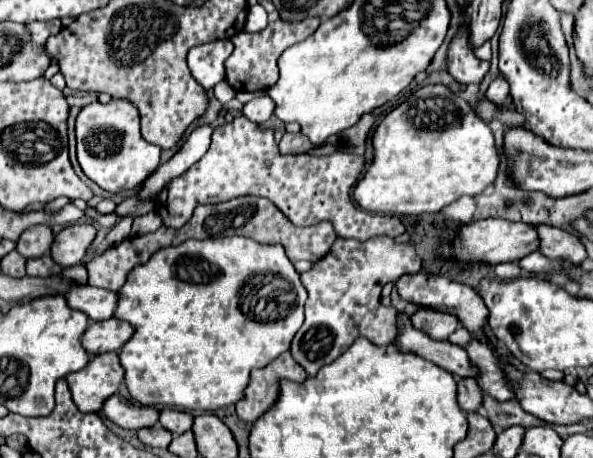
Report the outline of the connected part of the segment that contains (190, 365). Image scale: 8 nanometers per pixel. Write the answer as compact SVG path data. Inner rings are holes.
M214 237L214 239L188 239L182 245L176 247L164 247L158 253L150 257L148 263L138 265L128 273L126 283L122 285L120 291L116 291L118 303L114 309L114 317L128 321L134 325L134 335L126 345L120 349L120 363L126 371L124 381L128 387L130 397L140 403L140 405L170 405L170 407L180 407L186 411L216 411L226 405L234 405L238 399L244 397L244 387L248 385L250 371L254 367L264 367L270 361L274 361L280 353L290 349L290 341L304 323L304 301L306 301L306 289L300 283L300 275L290 263L290 259L284 253L282 245L264 245L248 237Z

